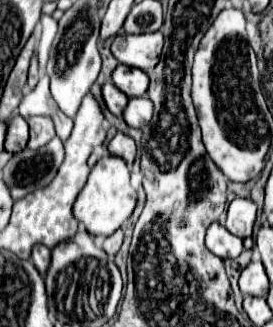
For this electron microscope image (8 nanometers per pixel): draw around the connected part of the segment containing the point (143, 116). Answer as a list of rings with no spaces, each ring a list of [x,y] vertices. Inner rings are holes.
[[[145,96],[131,98],[125,112],[123,112],[123,116],[125,116],[125,122],[131,128],[143,128],[153,118],[153,102],[149,98],[145,98]]]

